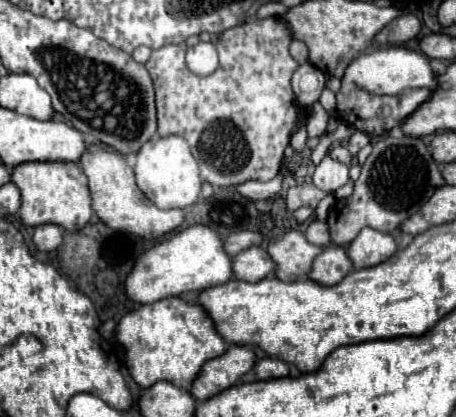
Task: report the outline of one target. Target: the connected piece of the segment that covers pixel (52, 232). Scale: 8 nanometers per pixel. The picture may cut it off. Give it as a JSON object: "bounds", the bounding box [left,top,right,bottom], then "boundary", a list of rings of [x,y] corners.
{"bounds":[33,224,63,252],"boundary":[[[41,224],[35,228],[33,234],[33,242],[41,252],[51,252],[61,244],[63,236],[61,236],[61,228],[55,224]]]}

